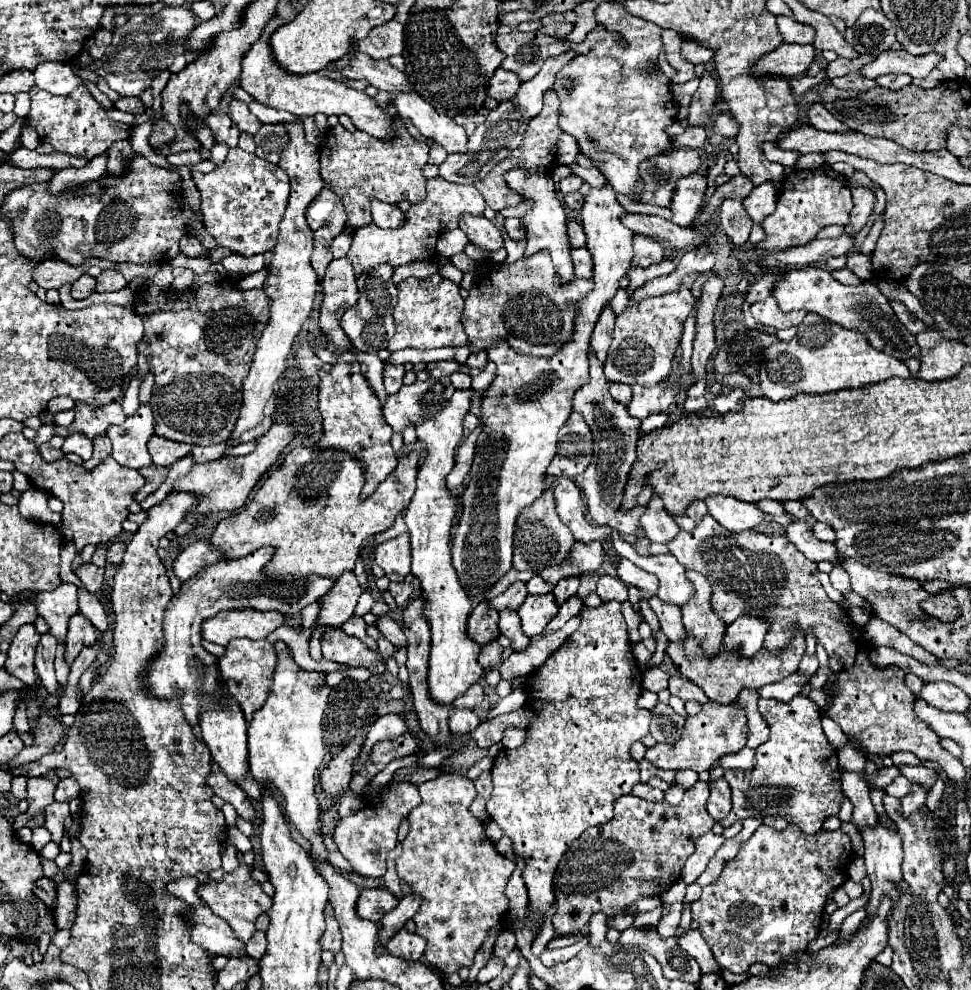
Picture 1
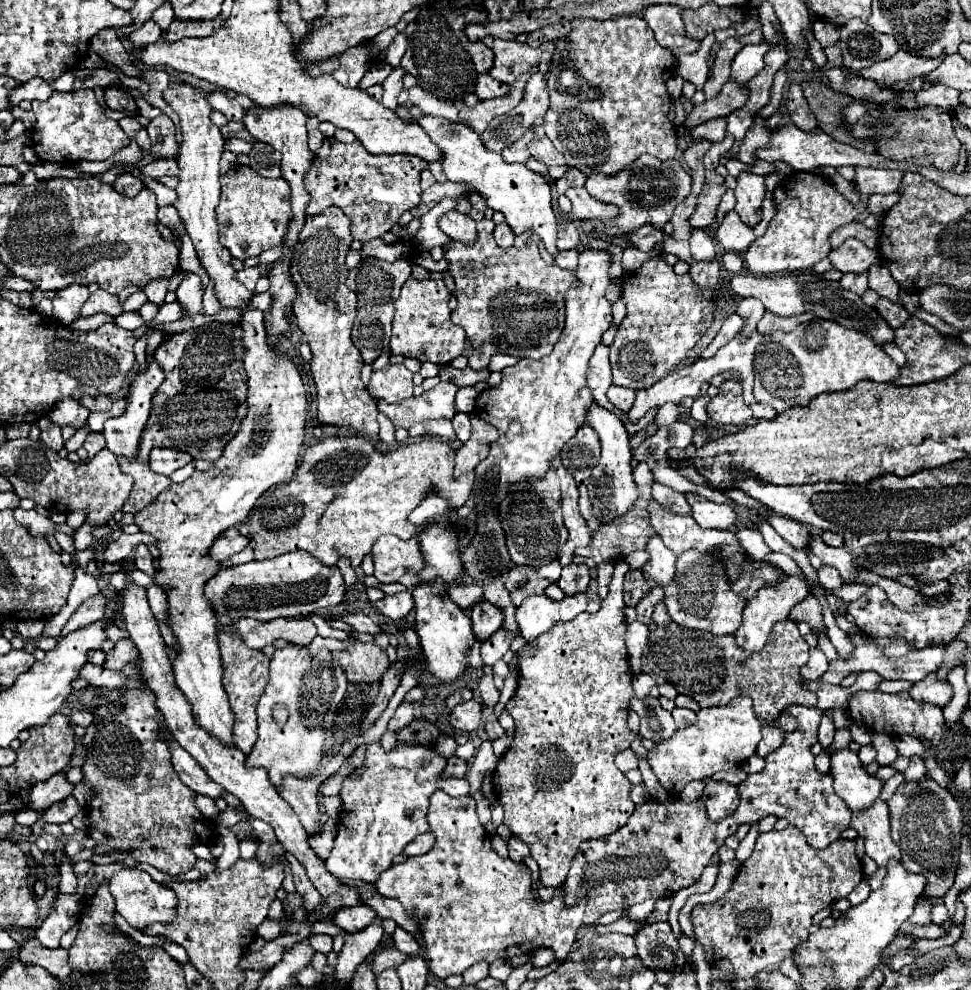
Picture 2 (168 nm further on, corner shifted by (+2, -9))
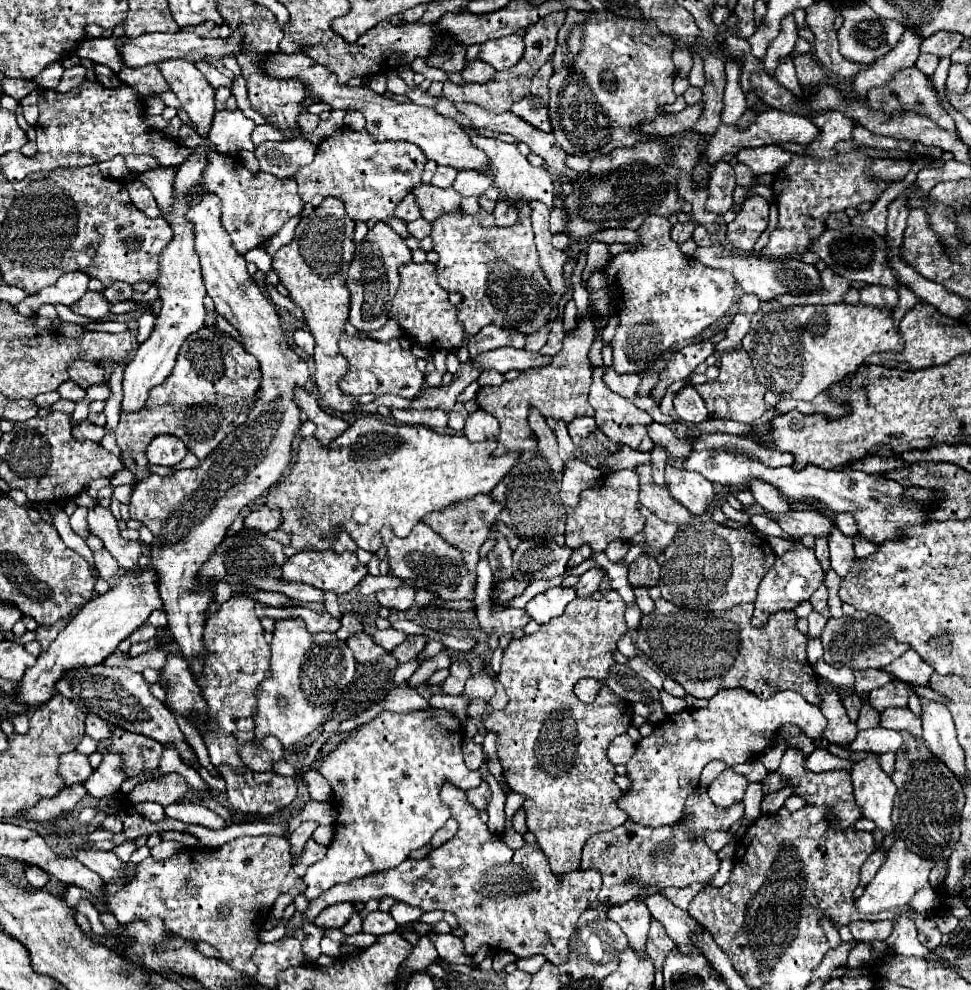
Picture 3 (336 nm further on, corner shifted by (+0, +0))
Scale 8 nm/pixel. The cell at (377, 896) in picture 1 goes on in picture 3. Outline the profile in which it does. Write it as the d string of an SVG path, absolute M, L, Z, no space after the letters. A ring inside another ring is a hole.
M333 904L315 918L315 924L319 928L341 928L351 918L353 912L355 912L353 904Z

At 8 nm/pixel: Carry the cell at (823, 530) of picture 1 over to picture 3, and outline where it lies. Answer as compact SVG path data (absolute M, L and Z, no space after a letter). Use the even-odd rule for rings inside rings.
M851 512L837 514L837 516L835 516L835 524L837 524L837 528L839 528L845 536L855 536L855 534L857 534L857 522L855 522L855 518L851 516Z

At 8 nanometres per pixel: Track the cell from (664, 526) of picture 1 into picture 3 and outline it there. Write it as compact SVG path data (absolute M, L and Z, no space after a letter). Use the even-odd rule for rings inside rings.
M619 470L609 476L601 476L591 488L583 490L579 496L577 508L567 510L567 526L565 526L565 544L569 548L579 548L589 544L593 552L603 552L609 542L621 538L629 542L635 534L643 530L643 514L637 510L639 498L639 478L635 470Z

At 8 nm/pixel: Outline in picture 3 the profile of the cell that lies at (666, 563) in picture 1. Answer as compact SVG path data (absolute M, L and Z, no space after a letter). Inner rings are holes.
M641 508L641 510L643 510L643 516L645 516L643 534L646 537L646 544L649 544L655 550L659 550L659 552L665 550L671 544L675 532L677 532L677 524L667 524L661 518L657 518L653 512L649 512L645 508Z

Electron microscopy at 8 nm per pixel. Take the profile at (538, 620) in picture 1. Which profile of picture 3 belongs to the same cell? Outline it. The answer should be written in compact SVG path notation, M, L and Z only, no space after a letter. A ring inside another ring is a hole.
M549 588L547 592L543 594L537 594L527 606L527 614L537 620L539 624L547 624L547 620L551 618L557 618L563 614L563 608L575 600L577 594L575 594L575 588Z

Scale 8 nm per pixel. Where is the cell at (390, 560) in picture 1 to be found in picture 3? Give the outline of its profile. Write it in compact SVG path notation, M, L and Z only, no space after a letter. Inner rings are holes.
M417 524L417 530L411 532L405 538L393 536L391 530L383 530L383 542L387 544L387 556L391 564L391 574L403 580L417 582L417 590L433 592L441 600L473 600L475 596L475 584L477 576L471 574L465 566L463 552L445 542L435 530L431 530L427 524Z

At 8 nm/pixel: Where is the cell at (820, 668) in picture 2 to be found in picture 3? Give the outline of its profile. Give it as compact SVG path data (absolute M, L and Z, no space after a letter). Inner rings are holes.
M813 610L813 612L807 616L807 620L809 620L809 636L819 638L819 636L821 636L823 626L827 624L827 618L825 618L823 614L819 614L819 612L815 612L815 610Z

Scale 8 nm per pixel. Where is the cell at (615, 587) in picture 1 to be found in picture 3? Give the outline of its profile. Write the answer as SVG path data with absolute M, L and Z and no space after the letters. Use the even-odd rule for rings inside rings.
M623 540L611 542L611 544L607 546L607 550L605 550L605 554L607 554L611 560L615 560L615 562L617 562L617 560L623 560L627 552L629 552L629 544L623 542Z

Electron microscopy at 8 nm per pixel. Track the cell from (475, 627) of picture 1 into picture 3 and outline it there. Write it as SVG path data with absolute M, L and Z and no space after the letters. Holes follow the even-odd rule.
M503 580L503 582L499 582L497 586L495 586L495 602L507 602L507 600L511 600L511 598L515 598L515 596L519 596L525 588L529 586L529 582L525 582L525 580Z

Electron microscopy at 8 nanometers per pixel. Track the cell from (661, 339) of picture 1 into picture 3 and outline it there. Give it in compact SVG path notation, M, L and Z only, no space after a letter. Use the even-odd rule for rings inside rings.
M647 216L639 226L639 238L623 254L617 254L603 270L615 298L619 324L613 348L613 368L617 372L645 372L671 346L701 334L707 326L727 314L733 304L735 278L727 270L707 268L685 256L671 240L671 224L663 216Z

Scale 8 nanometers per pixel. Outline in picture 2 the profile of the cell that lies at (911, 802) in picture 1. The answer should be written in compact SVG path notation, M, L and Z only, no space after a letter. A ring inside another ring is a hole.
M913 755L910 757L910 764L907 771L903 771L905 781L919 781L925 777L925 763L921 756Z

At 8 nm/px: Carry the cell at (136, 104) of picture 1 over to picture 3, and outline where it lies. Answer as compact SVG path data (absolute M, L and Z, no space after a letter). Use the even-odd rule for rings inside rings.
M95 64L95 74L97 74L97 80L99 80L105 88L117 88L122 84L118 76L113 74L113 70L111 70L111 68L107 68L107 66Z

